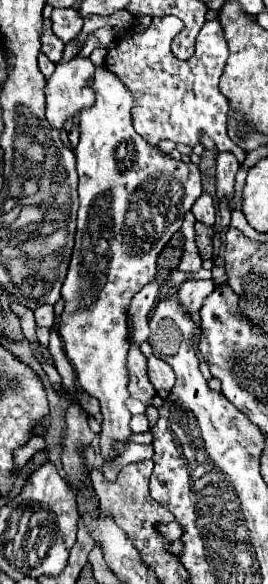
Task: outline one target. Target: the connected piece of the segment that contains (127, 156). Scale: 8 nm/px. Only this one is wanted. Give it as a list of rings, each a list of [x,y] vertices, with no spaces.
[[[98,65],[92,77],[92,89],[96,95],[96,103],[92,109],[80,111],[80,143],[74,149],[76,153],[76,171],[80,175],[80,183],[78,183],[78,193],[80,193],[80,207],[78,207],[78,231],[76,231],[76,245],[74,245],[74,253],[72,253],[72,261],[70,261],[70,269],[66,275],[66,281],[62,285],[62,297],[66,301],[62,317],[60,317],[60,325],[58,325],[58,333],[62,337],[64,343],[64,351],[68,355],[68,359],[72,361],[72,367],[76,371],[76,379],[78,385],[90,393],[92,397],[96,397],[102,405],[102,415],[104,415],[104,423],[102,423],[102,433],[100,433],[100,447],[102,447],[102,455],[104,459],[114,459],[116,453],[112,449],[112,441],[128,441],[130,437],[130,411],[126,409],[124,401],[130,397],[128,393],[128,381],[130,381],[130,371],[126,369],[128,365],[128,349],[130,349],[130,339],[128,339],[128,305],[130,299],[150,281],[154,281],[156,275],[156,259],[158,253],[164,249],[164,245],[170,241],[170,237],[182,227],[182,219],[184,215],[190,211],[190,207],[194,205],[194,201],[204,193],[202,191],[202,173],[194,163],[184,163],[178,159],[172,159],[170,155],[162,153],[158,147],[152,147],[150,143],[146,143],[132,127],[132,107],[134,107],[134,93],[130,93],[130,89],[126,89],[126,85],[122,85],[122,81],[118,81],[118,77],[114,77],[114,73],[110,73],[110,69],[106,69],[104,65]]]

